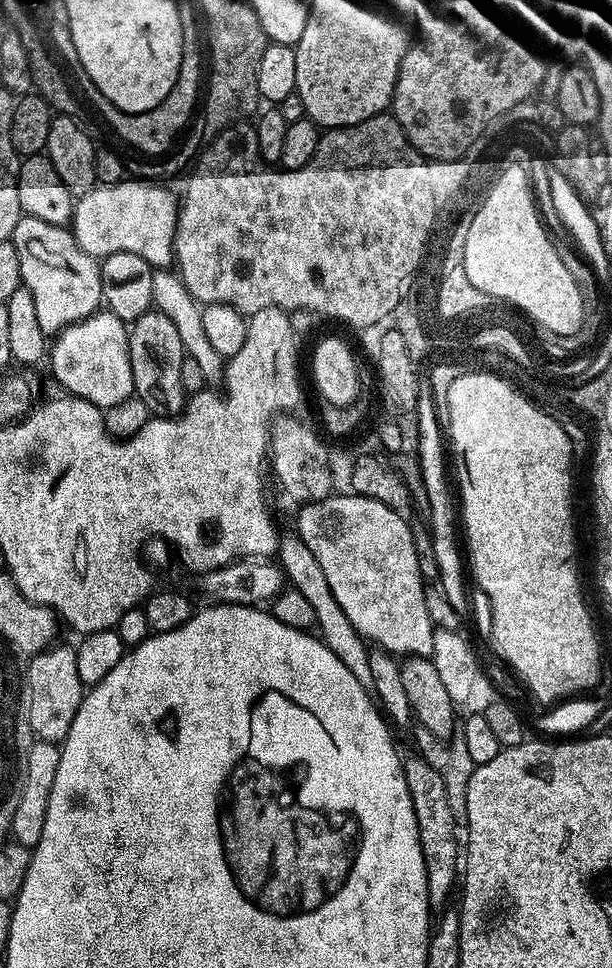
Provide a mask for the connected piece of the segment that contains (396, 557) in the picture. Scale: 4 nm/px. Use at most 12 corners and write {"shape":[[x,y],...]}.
{"shape":[[355,494],[294,526],[365,641],[431,657],[409,521]]}

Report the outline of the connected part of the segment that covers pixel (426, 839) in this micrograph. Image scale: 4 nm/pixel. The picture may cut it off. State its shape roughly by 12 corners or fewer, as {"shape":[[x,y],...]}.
{"shape":[[408,766],[428,883],[440,914],[462,864],[458,817],[436,768]]}

